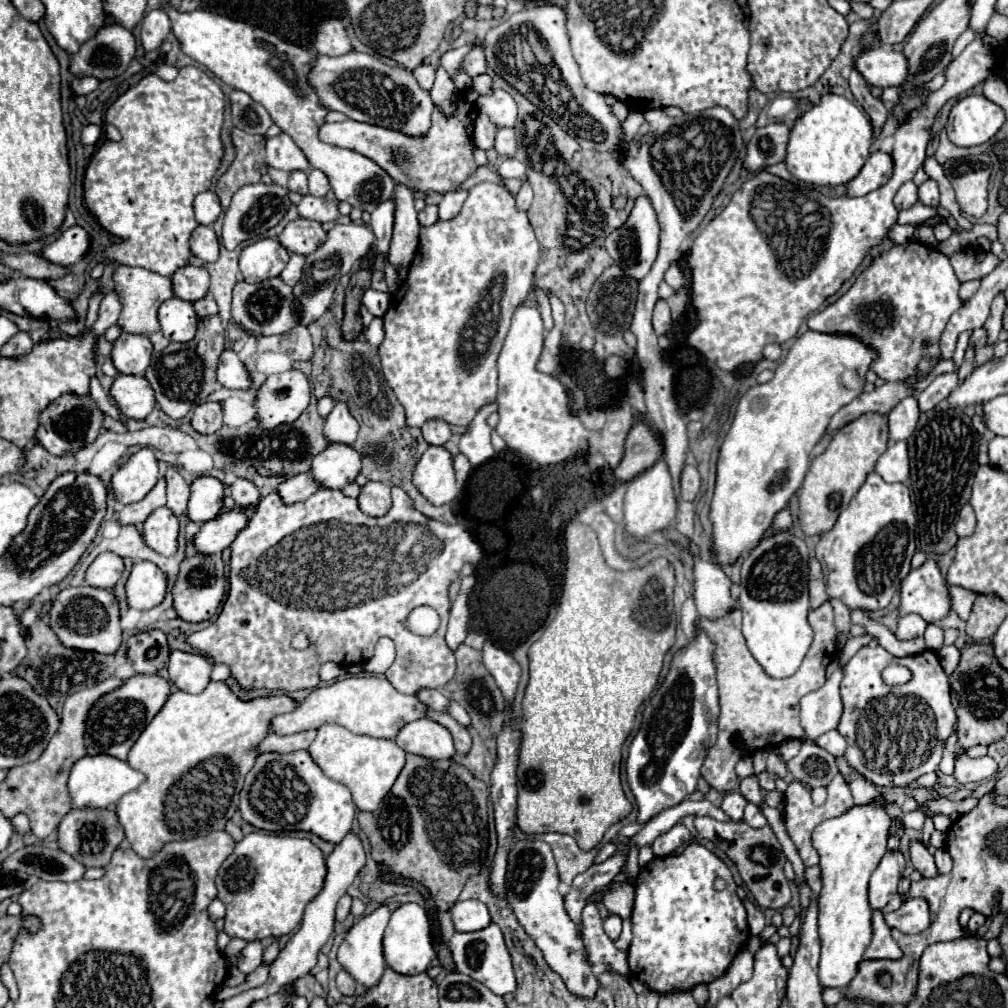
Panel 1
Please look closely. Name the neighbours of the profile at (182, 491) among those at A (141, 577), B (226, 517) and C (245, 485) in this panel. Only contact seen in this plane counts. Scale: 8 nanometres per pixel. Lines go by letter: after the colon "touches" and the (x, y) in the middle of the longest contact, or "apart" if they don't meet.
A: apart
B: apart
C: apart

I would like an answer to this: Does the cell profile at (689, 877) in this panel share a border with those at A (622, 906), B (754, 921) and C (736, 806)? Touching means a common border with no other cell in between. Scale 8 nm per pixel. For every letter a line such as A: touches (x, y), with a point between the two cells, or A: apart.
A: touches (633, 902)
B: touches (747, 917)
C: apart

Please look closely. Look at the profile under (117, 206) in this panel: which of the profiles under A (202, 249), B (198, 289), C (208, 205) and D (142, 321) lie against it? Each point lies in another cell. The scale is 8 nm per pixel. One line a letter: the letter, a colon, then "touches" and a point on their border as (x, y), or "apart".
A: touches (190, 245)
B: touches (182, 267)
C: touches (193, 205)
D: touches (146, 269)

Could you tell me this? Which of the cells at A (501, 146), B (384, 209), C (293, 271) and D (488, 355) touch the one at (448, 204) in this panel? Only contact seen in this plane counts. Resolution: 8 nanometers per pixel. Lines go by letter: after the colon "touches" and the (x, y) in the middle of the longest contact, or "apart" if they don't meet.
A: apart
B: apart
C: apart
D: touches (459, 210)

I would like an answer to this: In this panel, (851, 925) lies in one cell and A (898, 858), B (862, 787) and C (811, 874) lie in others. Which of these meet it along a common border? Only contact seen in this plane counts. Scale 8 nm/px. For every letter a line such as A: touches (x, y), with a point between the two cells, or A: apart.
A: touches (869, 880)
B: touches (868, 801)
C: touches (820, 880)

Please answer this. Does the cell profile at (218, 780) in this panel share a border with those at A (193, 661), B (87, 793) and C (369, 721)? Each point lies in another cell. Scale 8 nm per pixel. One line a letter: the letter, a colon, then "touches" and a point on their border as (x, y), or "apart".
A: touches (192, 693)
B: touches (137, 786)
C: touches (282, 713)

